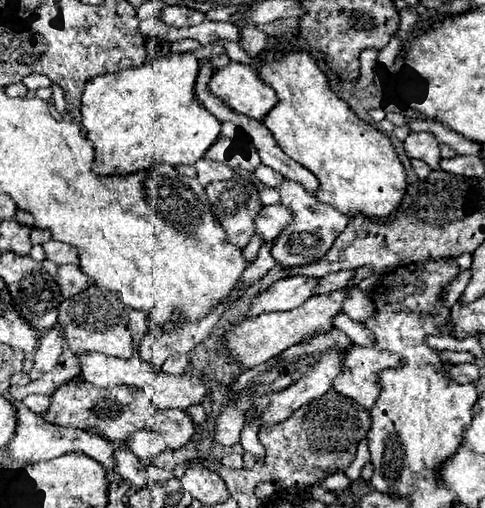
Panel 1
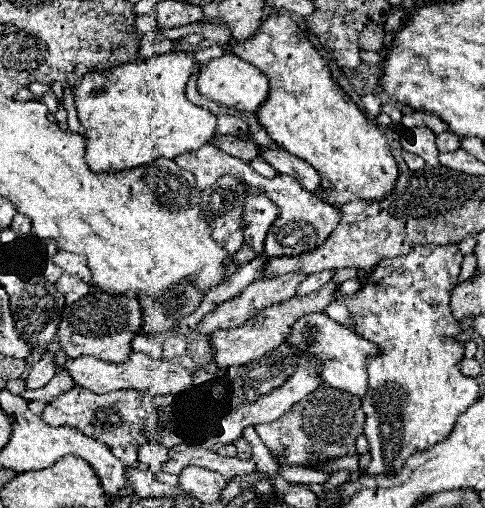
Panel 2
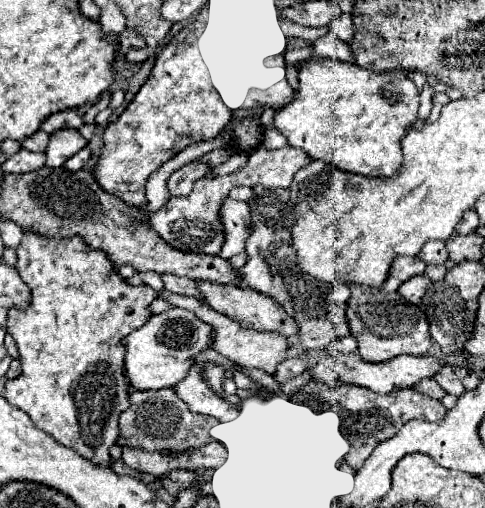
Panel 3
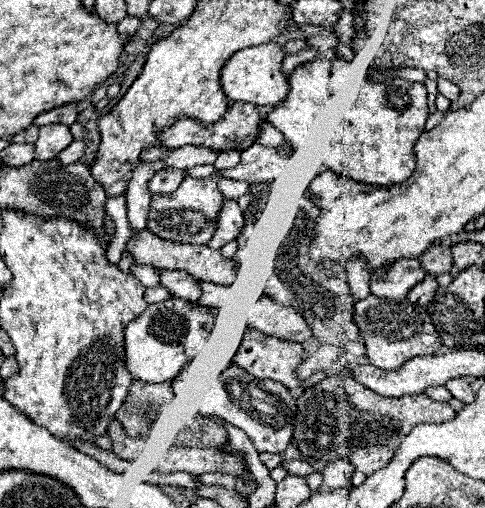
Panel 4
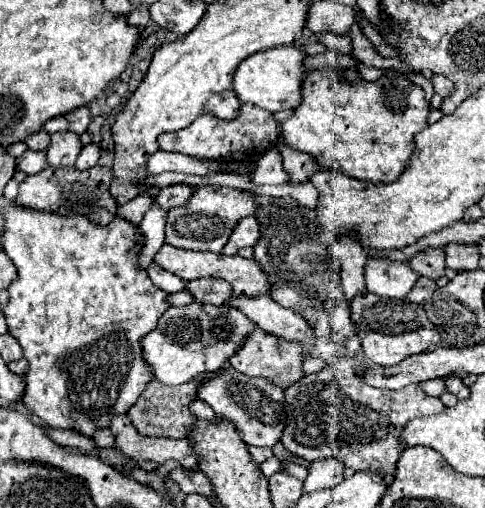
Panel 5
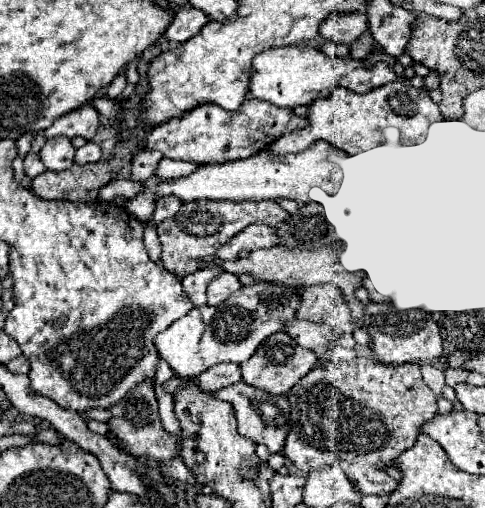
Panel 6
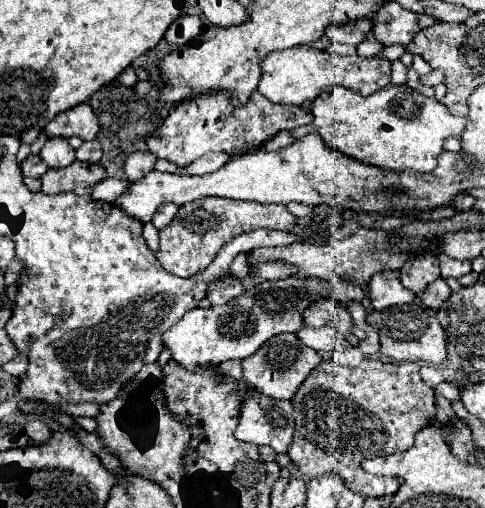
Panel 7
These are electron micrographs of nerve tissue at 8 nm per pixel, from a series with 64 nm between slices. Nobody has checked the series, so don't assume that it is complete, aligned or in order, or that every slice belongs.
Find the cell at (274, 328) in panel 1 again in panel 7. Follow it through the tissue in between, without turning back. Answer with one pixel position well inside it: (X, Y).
(282, 364)

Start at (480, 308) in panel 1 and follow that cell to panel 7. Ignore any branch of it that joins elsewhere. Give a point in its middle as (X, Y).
(3, 249)

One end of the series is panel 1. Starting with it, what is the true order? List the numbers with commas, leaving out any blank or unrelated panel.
1, 2, 3, 4, 5, 6, 7

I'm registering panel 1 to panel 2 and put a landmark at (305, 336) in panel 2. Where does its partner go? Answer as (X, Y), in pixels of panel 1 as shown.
(307, 343)

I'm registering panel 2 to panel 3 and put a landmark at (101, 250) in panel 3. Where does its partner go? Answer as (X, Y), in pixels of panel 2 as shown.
(383, 250)

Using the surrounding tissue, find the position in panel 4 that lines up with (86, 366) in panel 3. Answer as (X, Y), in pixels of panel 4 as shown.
(79, 362)

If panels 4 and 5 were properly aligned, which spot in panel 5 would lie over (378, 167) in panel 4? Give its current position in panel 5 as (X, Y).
(370, 162)

